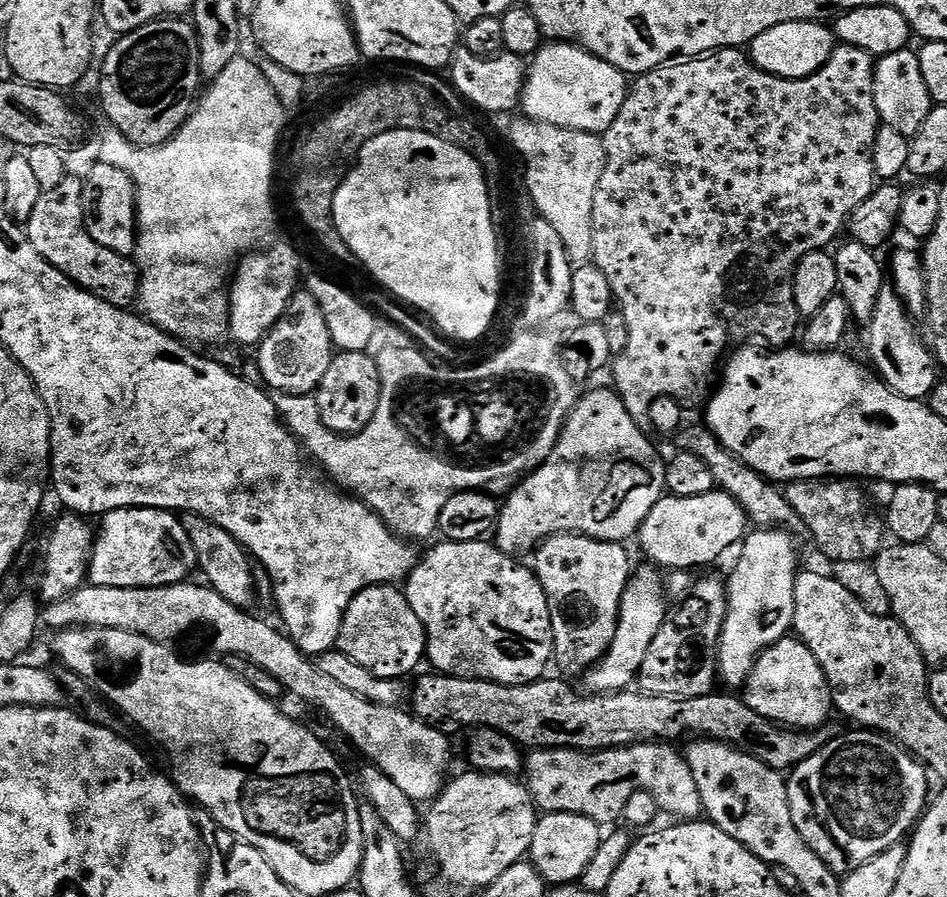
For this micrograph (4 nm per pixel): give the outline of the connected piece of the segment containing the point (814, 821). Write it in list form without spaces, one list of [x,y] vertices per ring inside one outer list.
[[[852,731],[856,732],[837,735],[825,748],[796,765],[786,780],[790,814],[798,834],[802,834],[810,850],[814,850],[814,854],[818,854],[818,858],[822,858],[822,862],[826,862],[826,866],[838,874],[853,872],[858,866],[870,862],[870,858],[882,854],[888,848],[897,847],[915,828],[916,821],[924,815],[930,800],[929,769],[911,752],[878,732]]]

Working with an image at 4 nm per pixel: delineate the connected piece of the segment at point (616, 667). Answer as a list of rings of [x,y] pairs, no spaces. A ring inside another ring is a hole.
[[[647,566],[648,568],[637,567],[632,575],[628,577],[628,585],[622,594],[622,602],[620,603],[620,617],[618,618],[618,626],[614,634],[614,642],[610,642],[610,650],[606,650],[606,654],[600,660],[599,664],[593,664],[582,677],[584,683],[583,691],[588,694],[603,694],[606,692],[623,692],[633,687],[634,681],[640,675],[640,667],[642,661],[645,660],[646,654],[650,651],[650,642],[654,642],[654,634],[658,634],[658,630],[664,624],[666,615],[666,607],[664,608],[664,592],[666,596],[666,584],[660,581],[662,576],[661,569],[655,566]]]

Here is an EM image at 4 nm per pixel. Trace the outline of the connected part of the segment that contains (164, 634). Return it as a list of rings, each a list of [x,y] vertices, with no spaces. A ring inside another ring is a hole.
[[[193,582],[171,584],[170,586],[162,586],[161,588],[119,588],[118,586],[94,586],[93,584],[88,584],[83,588],[79,588],[77,592],[71,592],[70,595],[66,598],[45,603],[42,608],[42,624],[44,628],[52,628],[51,630],[63,630],[65,628],[109,628],[110,630],[130,630],[134,634],[142,634],[146,638],[156,640],[160,644],[168,644],[169,642],[173,642],[172,640],[178,639],[179,636],[186,635],[187,632],[191,630],[191,628],[209,628],[209,630],[212,631],[212,644],[217,648],[218,651],[220,651],[219,655],[221,657],[241,656],[250,662],[254,662],[254,666],[262,666],[262,670],[266,670],[266,674],[270,674],[275,678],[275,680],[280,681],[281,686],[284,687],[285,693],[287,693],[289,697],[291,695],[297,696],[297,698],[300,699],[302,703],[309,704],[309,706],[312,708],[317,708],[317,710],[320,711],[321,714],[324,715],[325,718],[328,719],[329,722],[332,723],[333,726],[336,727],[337,730],[340,731],[341,734],[344,735],[345,738],[348,739],[349,742],[352,743],[353,746],[356,747],[362,755],[369,756],[369,758],[372,759],[369,761],[371,761],[375,767],[381,768],[381,770],[383,770],[385,774],[389,776],[391,780],[393,780],[393,782],[395,782],[395,784],[398,785],[408,797],[411,798],[411,800],[415,800],[417,802],[423,802],[423,800],[425,800],[425,802],[431,802],[435,800],[441,792],[443,792],[445,783],[450,776],[450,773],[448,773],[448,763],[450,763],[452,760],[452,744],[450,741],[448,741],[451,739],[449,739],[445,733],[434,730],[428,724],[422,723],[412,715],[411,711],[401,710],[399,707],[387,708],[381,704],[370,702],[358,694],[350,694],[350,690],[345,690],[344,687],[339,684],[339,682],[332,680],[326,674],[322,674],[319,663],[316,663],[313,659],[305,656],[303,652],[300,652],[295,642],[292,641],[292,639],[289,638],[287,634],[281,631],[277,625],[276,629],[274,625],[267,624],[267,622],[264,620],[259,620],[259,618],[254,616],[255,614],[253,614],[251,611],[244,611],[239,609],[238,606],[232,606],[230,602],[226,602],[226,599],[222,598],[222,595],[216,593],[215,590],[210,588],[208,584],[204,582],[199,582],[199,584],[192,583]]]

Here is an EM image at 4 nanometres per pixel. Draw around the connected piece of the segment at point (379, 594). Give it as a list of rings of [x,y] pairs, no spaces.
[[[375,584],[350,602],[340,623],[336,648],[346,654],[346,658],[358,662],[358,666],[366,666],[366,670],[380,680],[404,680],[417,671],[415,668],[420,663],[425,663],[428,639],[403,591],[391,584]]]

